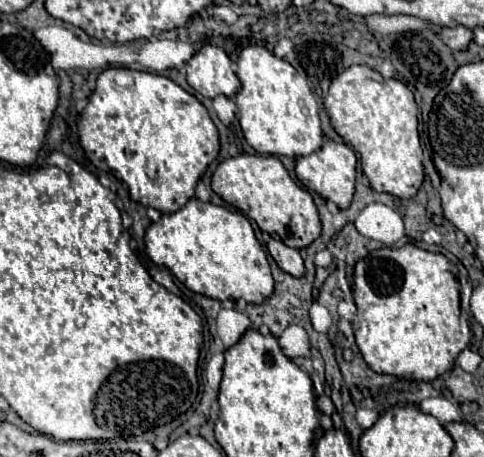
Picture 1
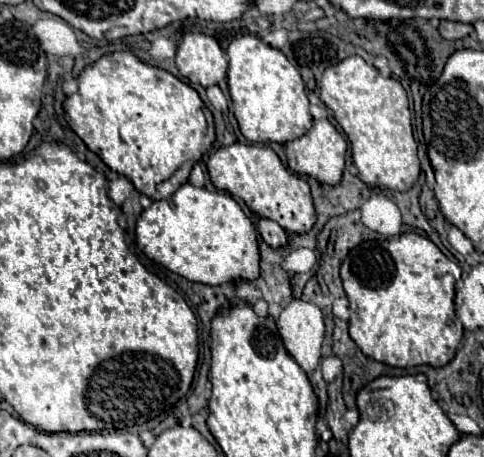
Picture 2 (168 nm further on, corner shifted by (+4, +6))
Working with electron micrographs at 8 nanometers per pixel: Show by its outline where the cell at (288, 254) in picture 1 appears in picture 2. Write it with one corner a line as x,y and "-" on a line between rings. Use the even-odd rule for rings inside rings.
261,218
259,220
259,234
261,238
271,246
271,248
279,248
279,246
287,246
287,234
285,230
273,222
273,220
267,220
267,218

